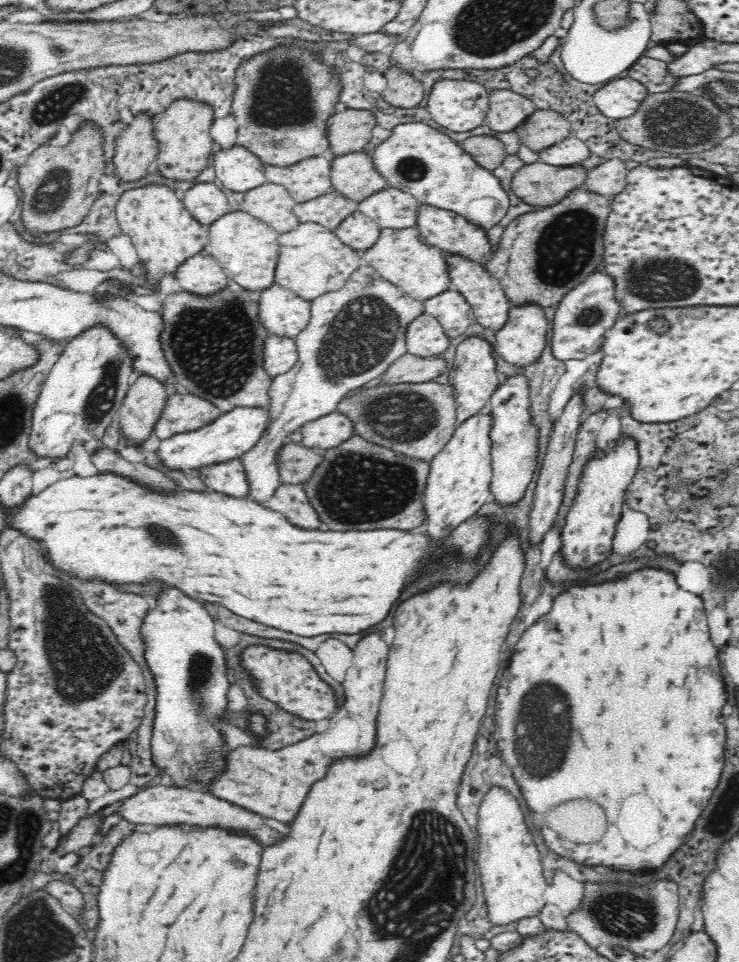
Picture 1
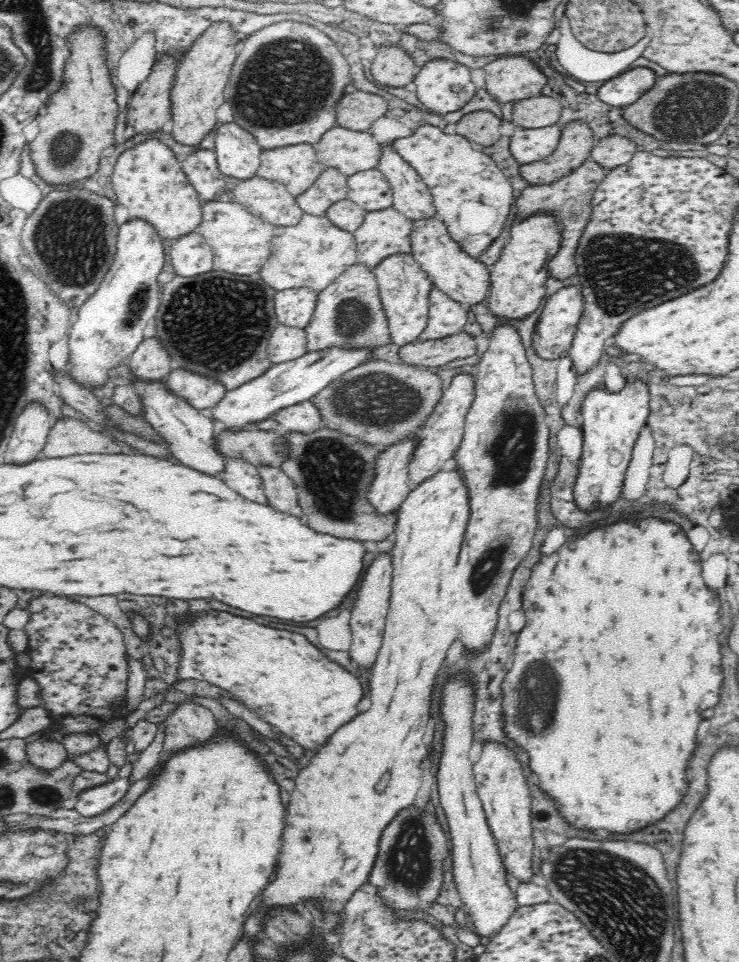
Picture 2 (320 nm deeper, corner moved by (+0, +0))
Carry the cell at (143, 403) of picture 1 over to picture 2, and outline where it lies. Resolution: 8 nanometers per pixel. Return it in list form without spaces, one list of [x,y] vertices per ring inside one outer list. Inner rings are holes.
[[[157,336],[144,338],[128,360],[135,378],[164,379],[172,369],[171,358]]]

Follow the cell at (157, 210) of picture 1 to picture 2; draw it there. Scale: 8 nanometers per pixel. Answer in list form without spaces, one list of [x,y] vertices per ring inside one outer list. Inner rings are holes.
[[[152,137],[117,156],[111,185],[117,202],[128,209],[131,218],[147,220],[162,239],[180,239],[194,231],[202,220],[200,197],[188,177],[172,149],[159,138]]]

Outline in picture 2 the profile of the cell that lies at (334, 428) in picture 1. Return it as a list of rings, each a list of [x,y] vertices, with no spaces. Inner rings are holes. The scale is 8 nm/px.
[[[310,399],[276,410],[271,417],[281,424],[284,431],[314,432],[322,427],[321,413]]]

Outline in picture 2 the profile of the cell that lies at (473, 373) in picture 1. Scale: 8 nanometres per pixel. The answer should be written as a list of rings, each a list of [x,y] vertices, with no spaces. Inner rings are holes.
[[[458,373],[456,376],[454,375],[451,384],[443,391],[435,409],[416,432],[419,441],[408,466],[408,480],[414,485],[414,488],[440,473],[446,460],[454,458],[452,454],[454,454],[454,450],[458,449],[458,444],[463,438],[464,422],[474,398],[474,388],[473,374]]]

